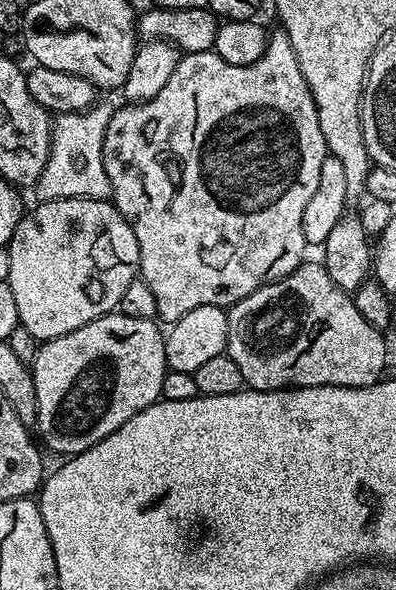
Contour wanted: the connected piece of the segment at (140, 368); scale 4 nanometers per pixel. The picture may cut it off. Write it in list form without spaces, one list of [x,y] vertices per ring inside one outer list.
[[[116,310],[69,334],[61,334],[61,338],[40,343],[39,353],[30,369],[37,398],[35,424],[39,428],[38,439],[48,453],[60,452],[60,457],[66,458],[89,450],[162,397],[161,382],[165,382],[169,369],[165,354],[167,341],[164,333],[159,333],[158,326],[155,320],[129,318]]]

